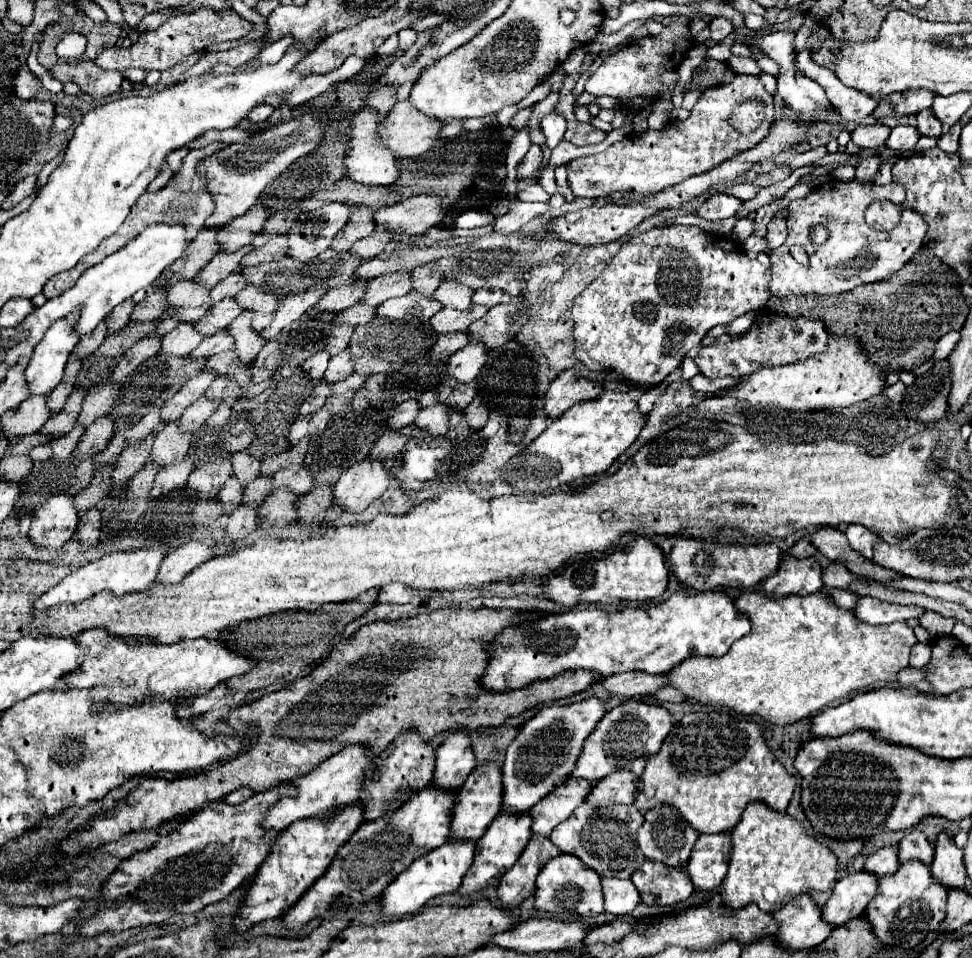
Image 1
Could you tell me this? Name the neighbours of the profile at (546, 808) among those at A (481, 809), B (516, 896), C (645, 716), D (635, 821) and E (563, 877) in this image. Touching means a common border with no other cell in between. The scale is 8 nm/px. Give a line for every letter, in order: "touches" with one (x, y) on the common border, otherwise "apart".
A: apart
B: touches (540, 835)
C: touches (582, 778)
D: touches (566, 819)
E: apart

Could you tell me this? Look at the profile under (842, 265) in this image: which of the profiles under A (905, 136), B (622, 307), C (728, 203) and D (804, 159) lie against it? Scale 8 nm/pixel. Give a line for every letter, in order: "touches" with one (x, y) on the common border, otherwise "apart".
A: apart
B: touches (769, 282)
C: apart
D: apart

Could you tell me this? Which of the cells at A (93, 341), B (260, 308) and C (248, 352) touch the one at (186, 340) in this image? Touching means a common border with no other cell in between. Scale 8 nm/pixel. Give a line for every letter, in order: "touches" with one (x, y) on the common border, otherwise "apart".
A: apart
B: apart
C: apart

